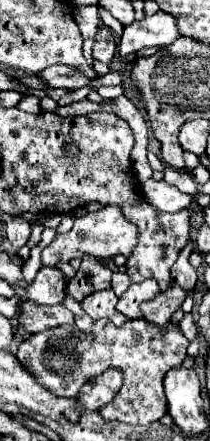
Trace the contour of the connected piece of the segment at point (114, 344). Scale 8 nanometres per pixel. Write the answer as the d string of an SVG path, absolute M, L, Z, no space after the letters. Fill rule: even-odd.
M97 320L91 332L83 332L77 326L51 328L47 332L31 334L21 342L17 358L31 372L31 376L43 384L49 392L73 398L87 378L97 376L109 366L121 368L125 374L123 386L115 400L103 406L99 412L105 420L119 420L125 424L149 424L161 420L167 414L167 396L163 392L163 376L169 368L179 366L187 356L187 338L181 330L169 324L163 332L147 320L131 320L123 326L115 326L111 320Z

